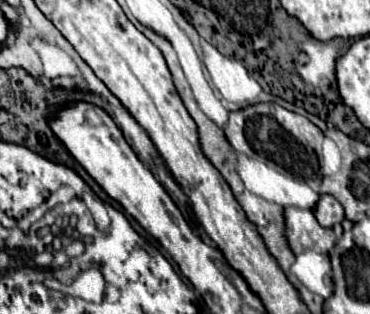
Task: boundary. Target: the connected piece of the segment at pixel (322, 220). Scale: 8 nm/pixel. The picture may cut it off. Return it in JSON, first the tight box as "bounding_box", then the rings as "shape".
{"bounding_box":[314,195,344,227],"shape":[[[320,195],[320,201],[314,207],[314,215],[322,227],[332,227],[344,219],[344,209],[332,195]]]}

